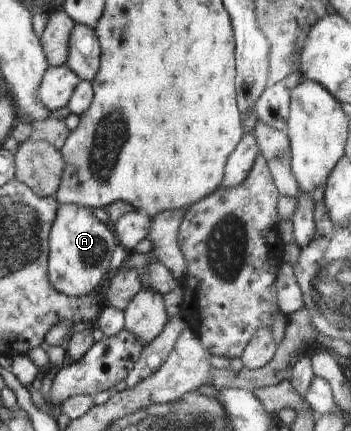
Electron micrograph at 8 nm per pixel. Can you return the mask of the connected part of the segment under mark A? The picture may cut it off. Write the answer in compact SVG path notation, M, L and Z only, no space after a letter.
M78 204L58 205L56 221L50 231L49 276L52 284L58 292L74 298L92 293L108 272L114 246L114 234L98 220L92 209Z

